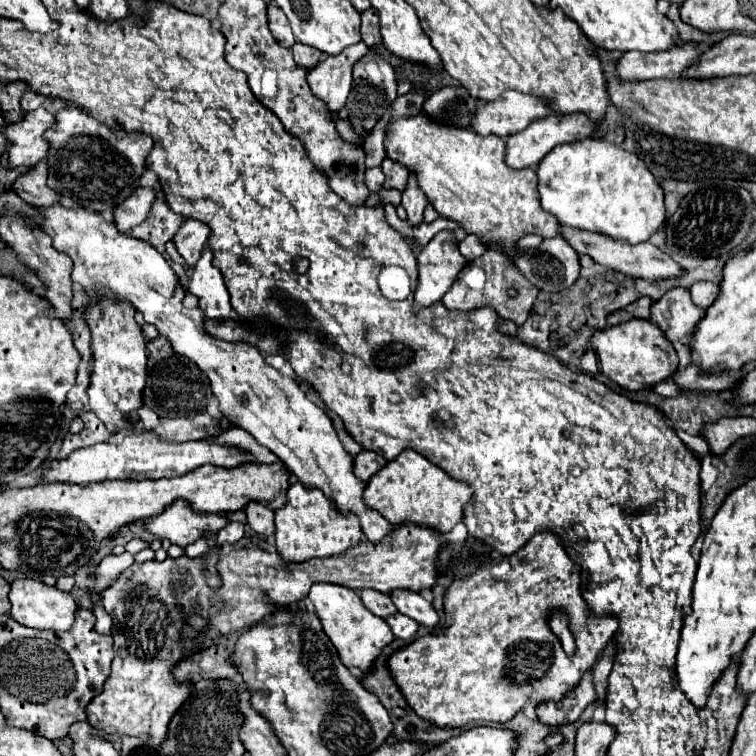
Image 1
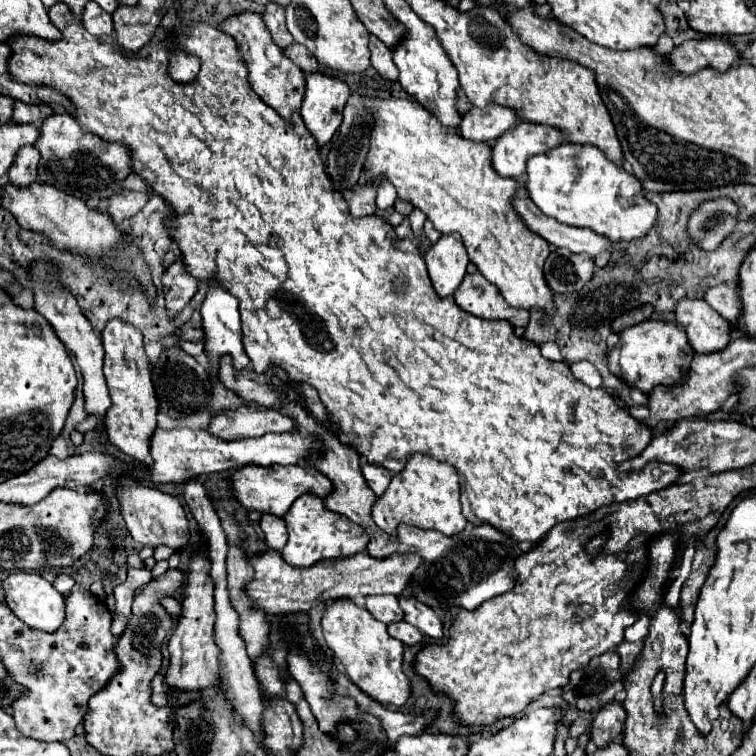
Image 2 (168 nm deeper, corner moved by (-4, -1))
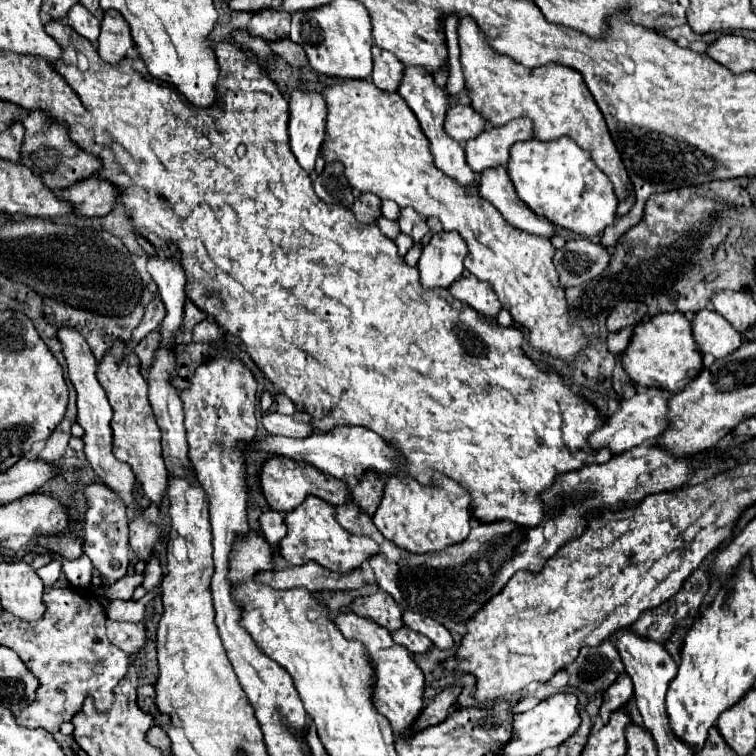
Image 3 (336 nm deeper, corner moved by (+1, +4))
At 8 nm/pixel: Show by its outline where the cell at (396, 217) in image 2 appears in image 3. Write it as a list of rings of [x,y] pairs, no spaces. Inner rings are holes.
[[[379,216],[379,218],[377,218],[377,226],[381,228],[381,232],[383,232],[385,236],[389,236],[389,238],[393,238],[393,240],[395,240],[395,236],[399,234],[397,222],[395,222],[395,220],[389,220],[389,218],[385,218],[385,216]]]

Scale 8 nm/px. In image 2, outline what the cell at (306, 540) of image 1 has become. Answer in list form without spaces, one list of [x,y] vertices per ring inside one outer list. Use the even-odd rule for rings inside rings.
[[[312,493],[298,497],[290,507],[290,511],[284,515],[284,521],[288,525],[290,539],[282,549],[282,557],[292,567],[304,569],[304,567],[312,567],[322,559],[340,559],[340,557],[350,557],[354,553],[362,553],[366,551],[366,545],[370,539],[362,527],[350,523],[346,517],[338,513],[328,511],[322,505],[322,499]]]

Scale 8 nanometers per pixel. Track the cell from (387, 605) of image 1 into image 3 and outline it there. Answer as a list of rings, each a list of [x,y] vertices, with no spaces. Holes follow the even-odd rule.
[[[381,590],[371,594],[371,596],[355,598],[353,604],[351,604],[351,610],[359,616],[375,620],[377,624],[381,624],[389,632],[403,626],[401,608],[397,606],[397,602],[387,592],[381,592]]]

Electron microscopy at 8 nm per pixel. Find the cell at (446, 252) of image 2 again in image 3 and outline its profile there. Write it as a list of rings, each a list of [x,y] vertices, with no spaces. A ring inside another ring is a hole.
[[[437,232],[423,246],[419,258],[421,284],[425,288],[449,288],[463,274],[467,244],[459,232]]]

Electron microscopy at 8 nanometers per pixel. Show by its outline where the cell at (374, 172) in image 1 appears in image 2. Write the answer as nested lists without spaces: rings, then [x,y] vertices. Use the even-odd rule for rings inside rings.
[[[382,181],[382,185],[378,185],[378,209],[388,209],[388,207],[394,207],[394,201],[396,201],[396,189],[386,181]]]

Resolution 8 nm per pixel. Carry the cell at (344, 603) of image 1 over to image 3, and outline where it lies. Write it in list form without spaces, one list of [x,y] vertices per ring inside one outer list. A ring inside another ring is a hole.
[[[347,610],[341,612],[335,620],[335,626],[341,630],[341,634],[347,640],[357,640],[365,646],[369,660],[373,660],[373,672],[375,672],[375,680],[373,680],[373,704],[377,708],[379,714],[383,714],[389,722],[391,728],[401,734],[401,736],[409,736],[409,724],[413,724],[415,716],[419,716],[423,704],[423,672],[421,668],[411,660],[409,650],[397,646],[391,640],[391,634],[385,632],[385,628],[379,628],[377,622],[369,620],[369,618],[361,618],[355,612]]]

